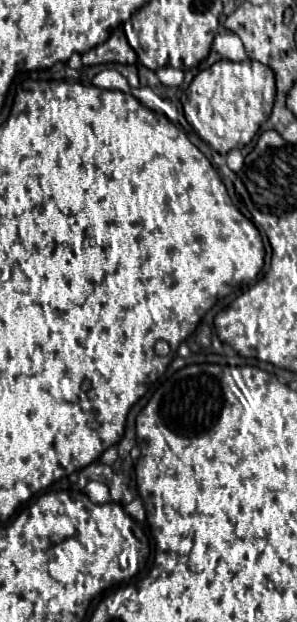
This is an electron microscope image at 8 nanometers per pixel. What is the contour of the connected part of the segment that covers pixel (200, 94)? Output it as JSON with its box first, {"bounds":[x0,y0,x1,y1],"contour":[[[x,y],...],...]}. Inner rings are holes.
{"bounds":[183,59,275,155],"contour":[[[221,59],[191,81],[187,99],[183,102],[183,112],[191,127],[205,143],[211,145],[213,151],[227,155],[231,149],[241,149],[253,141],[261,123],[271,115],[273,103],[275,73],[271,67],[255,59],[239,63]]]}

